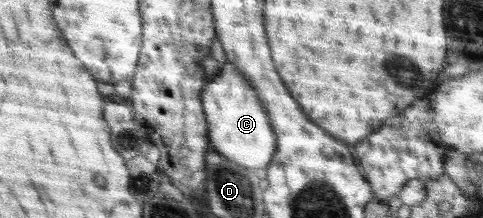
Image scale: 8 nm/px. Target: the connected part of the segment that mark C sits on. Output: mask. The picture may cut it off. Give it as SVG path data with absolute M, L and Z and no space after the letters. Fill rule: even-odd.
M227 61L219 74L213 80L207 82L202 91L202 106L205 110L206 121L209 123L209 145L212 145L219 155L232 161L233 164L255 171L266 168L270 164L274 153L277 151L277 134L271 126L269 112L267 112L261 96L250 84L249 78L245 78L245 74L238 69L237 65Z

